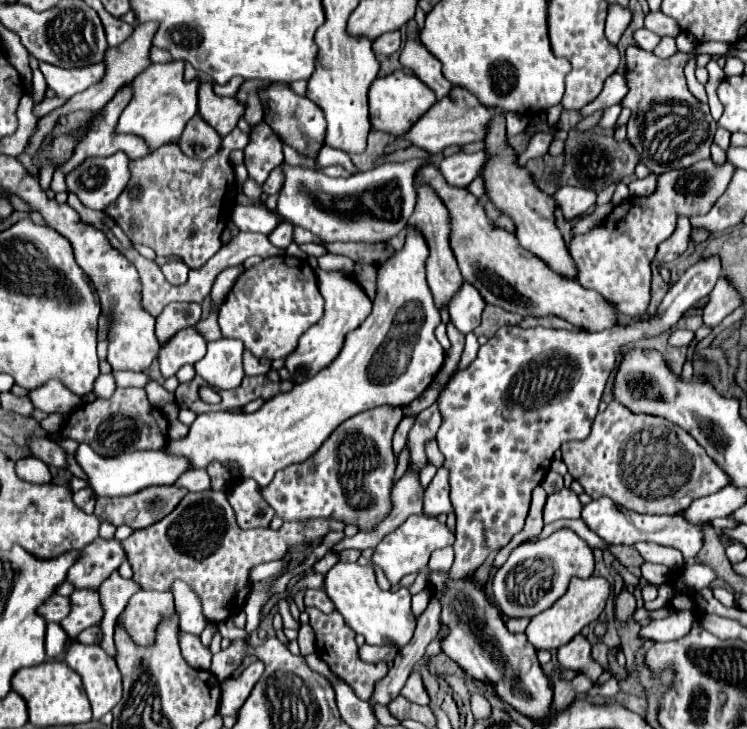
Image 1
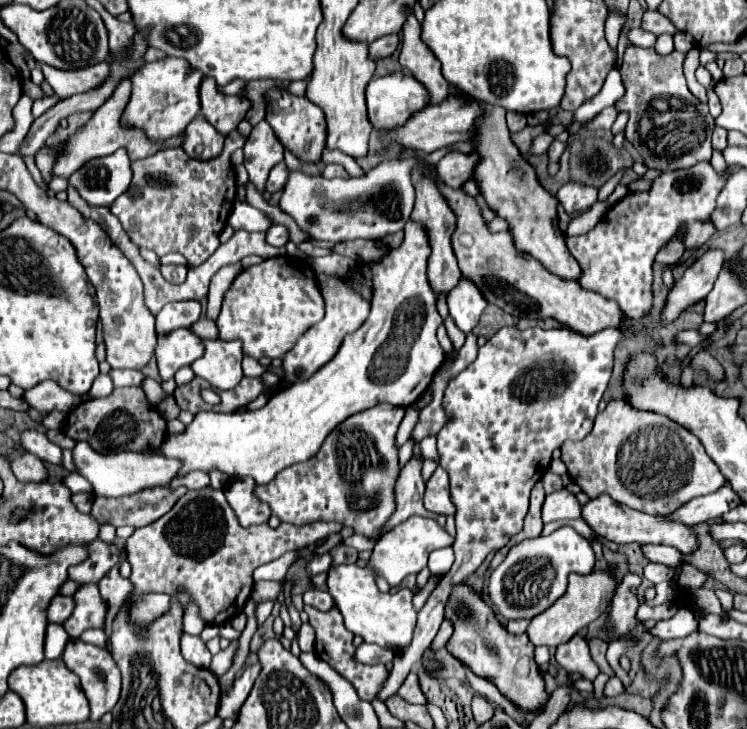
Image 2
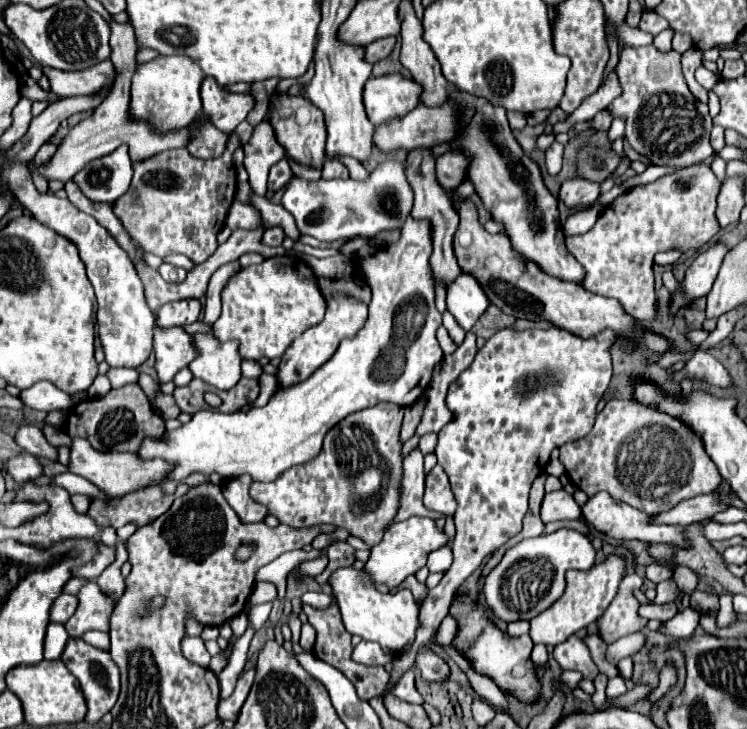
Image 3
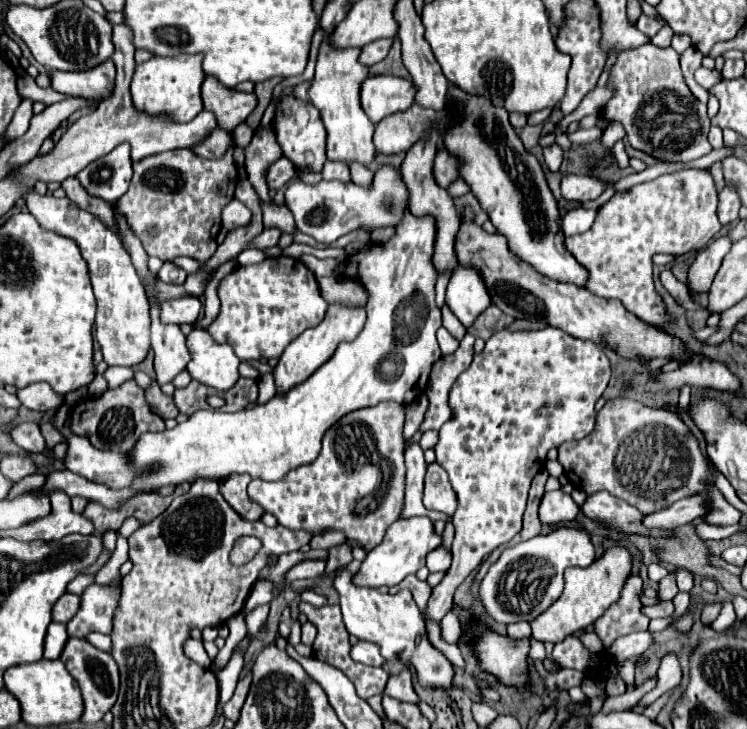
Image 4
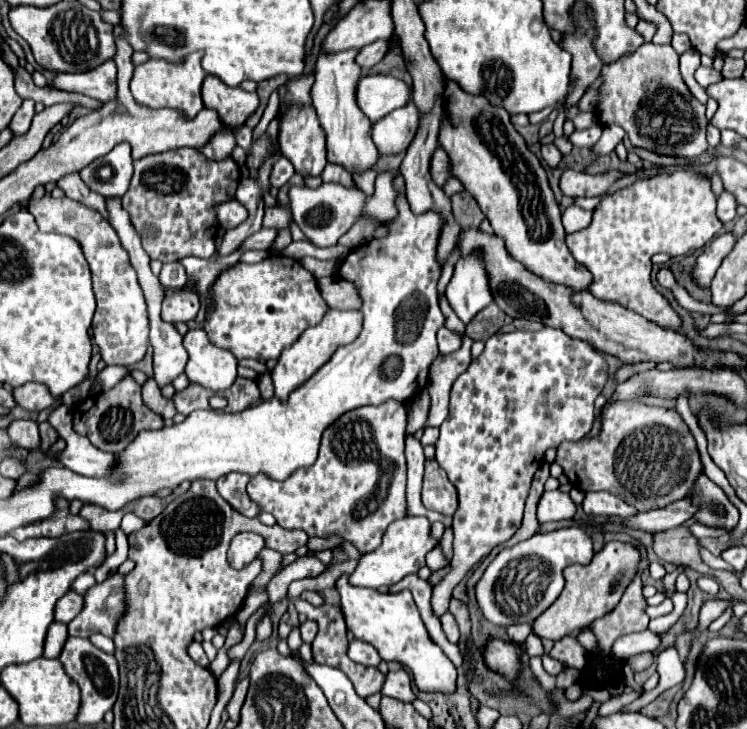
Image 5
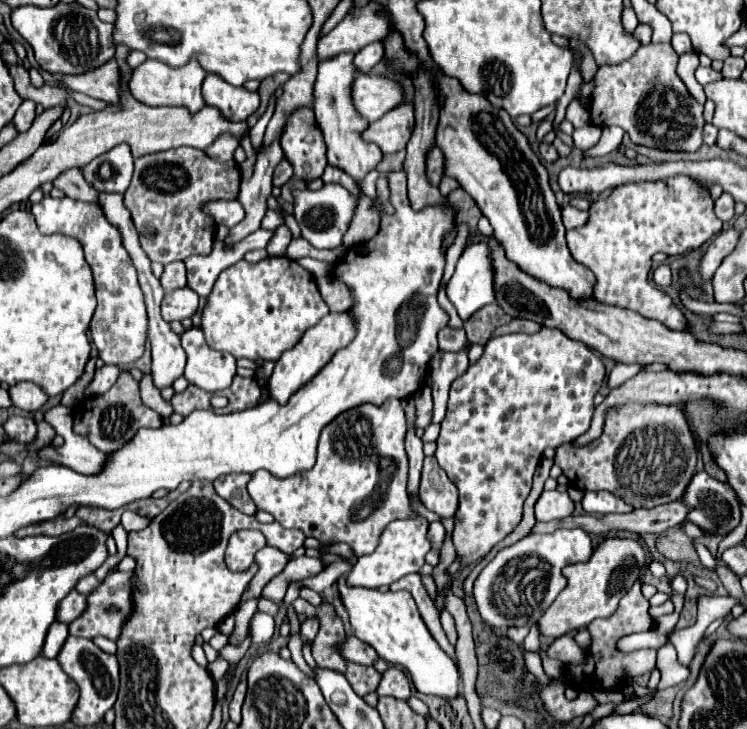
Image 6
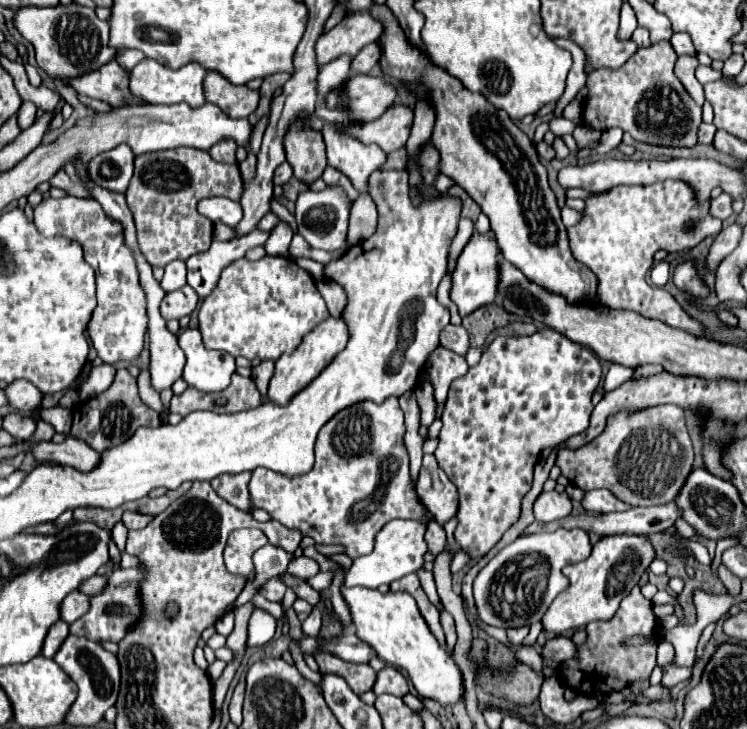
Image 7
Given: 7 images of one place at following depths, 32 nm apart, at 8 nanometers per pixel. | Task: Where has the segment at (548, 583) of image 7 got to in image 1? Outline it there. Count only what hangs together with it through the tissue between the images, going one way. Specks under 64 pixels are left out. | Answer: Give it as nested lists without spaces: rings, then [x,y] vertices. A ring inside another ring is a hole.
[[[562,528],[544,540],[524,542],[512,550],[508,560],[490,580],[492,600],[504,618],[534,618],[550,608],[564,592],[572,576],[588,578],[594,572],[592,548],[570,528]]]

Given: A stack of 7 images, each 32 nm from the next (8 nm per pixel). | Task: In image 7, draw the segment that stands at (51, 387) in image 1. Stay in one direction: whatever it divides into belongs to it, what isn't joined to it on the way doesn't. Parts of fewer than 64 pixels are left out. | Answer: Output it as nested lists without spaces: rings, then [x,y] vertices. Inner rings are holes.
[[[14,380],[4,388],[4,394],[8,404],[22,412],[32,412],[42,402],[42,392],[28,380]]]

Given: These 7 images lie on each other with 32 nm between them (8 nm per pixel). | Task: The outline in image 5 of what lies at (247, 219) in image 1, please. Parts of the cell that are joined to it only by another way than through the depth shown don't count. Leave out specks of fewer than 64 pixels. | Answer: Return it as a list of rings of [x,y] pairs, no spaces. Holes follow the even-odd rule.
[[[228,200],[228,202],[216,206],[216,218],[218,218],[220,226],[224,226],[224,228],[238,226],[240,222],[246,220],[246,216],[248,216],[248,212],[238,200]]]

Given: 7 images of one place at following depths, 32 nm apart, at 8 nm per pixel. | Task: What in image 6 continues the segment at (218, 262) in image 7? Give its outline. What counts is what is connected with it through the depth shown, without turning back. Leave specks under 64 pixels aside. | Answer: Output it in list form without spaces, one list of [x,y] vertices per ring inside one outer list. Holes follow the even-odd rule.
[[[260,228],[260,230],[252,232],[250,236],[246,236],[244,240],[240,240],[238,244],[232,244],[232,248],[228,248],[228,244],[222,244],[220,240],[216,240],[212,244],[212,252],[208,256],[190,256],[184,260],[186,270],[188,270],[188,286],[200,298],[206,298],[212,292],[216,278],[224,268],[242,260],[248,250],[266,248],[270,238],[272,238],[272,232]]]

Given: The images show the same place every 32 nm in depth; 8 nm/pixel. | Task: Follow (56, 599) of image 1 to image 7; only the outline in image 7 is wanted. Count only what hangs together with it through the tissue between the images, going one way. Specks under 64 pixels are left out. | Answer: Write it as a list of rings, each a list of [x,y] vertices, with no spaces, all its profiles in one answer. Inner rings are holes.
[[[80,590],[68,594],[64,600],[62,600],[62,606],[60,606],[60,618],[68,624],[72,624],[74,620],[78,620],[80,616],[84,616],[84,612],[88,612],[88,604],[90,604],[90,596],[82,594]]]

